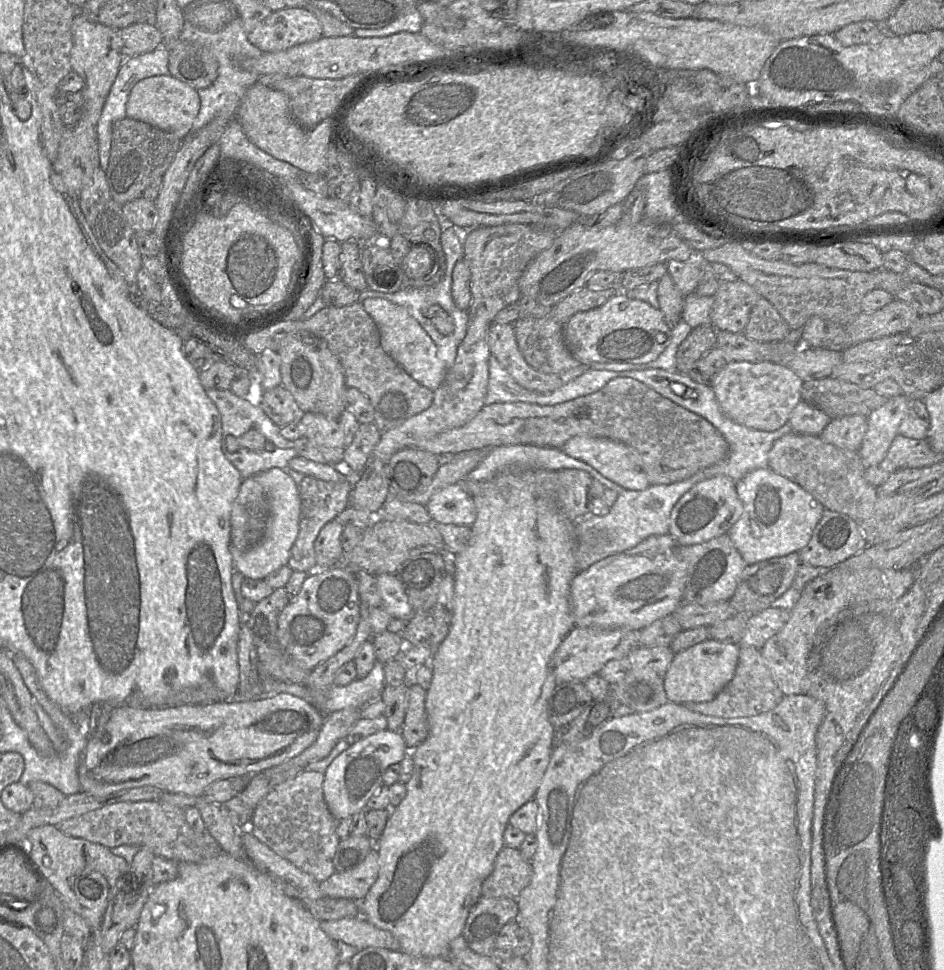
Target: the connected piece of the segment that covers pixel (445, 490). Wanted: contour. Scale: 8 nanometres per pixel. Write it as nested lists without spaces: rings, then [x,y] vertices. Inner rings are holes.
[[[460,484],[445,486],[436,491],[426,504],[434,524],[470,526],[477,517],[472,496]]]

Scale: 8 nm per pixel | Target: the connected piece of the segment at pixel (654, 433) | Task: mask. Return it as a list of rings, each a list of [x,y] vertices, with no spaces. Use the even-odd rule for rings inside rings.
[[[627,377],[615,378],[594,393],[553,406],[522,402],[488,404],[466,425],[442,432],[412,447],[440,457],[473,449],[493,449],[502,445],[525,444],[560,449],[574,436],[609,438],[632,448],[639,456],[640,469],[646,474],[650,485],[672,484],[685,480],[723,461],[729,451],[727,441],[706,419]]]

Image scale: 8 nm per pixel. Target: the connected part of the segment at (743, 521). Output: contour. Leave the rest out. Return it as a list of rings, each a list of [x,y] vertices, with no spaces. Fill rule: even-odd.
[[[768,468],[747,473],[735,483],[735,490],[743,504],[743,512],[727,535],[747,565],[789,554],[798,554],[807,545],[823,513],[823,507],[810,494],[799,485],[775,474]]]

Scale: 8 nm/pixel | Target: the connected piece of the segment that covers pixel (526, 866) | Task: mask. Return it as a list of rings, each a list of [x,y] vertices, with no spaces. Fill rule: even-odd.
[[[503,847],[498,853],[491,874],[483,882],[481,897],[517,899],[529,884],[532,868],[518,848]]]

